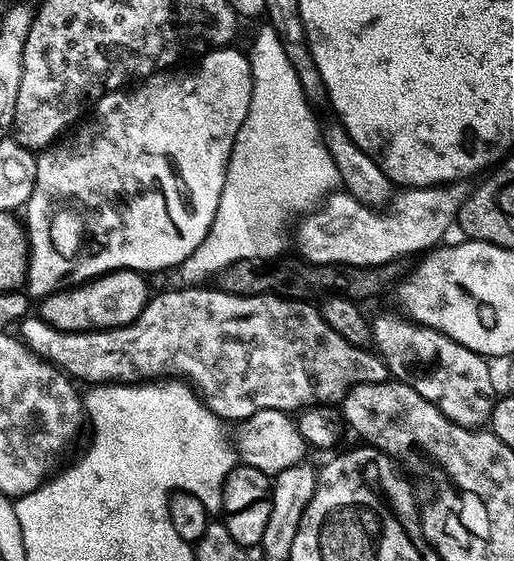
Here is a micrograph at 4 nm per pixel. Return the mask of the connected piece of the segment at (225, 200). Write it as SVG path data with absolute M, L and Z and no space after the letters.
M263 25L251 43L249 58L253 81L249 113L245 113L245 121L231 150L225 185L221 189L221 201L217 205L213 225L209 225L205 241L201 241L201 245L197 245L197 249L193 249L193 253L189 253L189 257L185 257L185 261L173 269L173 275L179 282L176 284L180 288L206 284L210 275L211 278L218 276L220 271L237 261L271 261L282 256L283 226L287 218L312 210L340 186L337 165L333 165L333 157L329 157L329 149L325 149L323 144L320 120L315 120L311 112L314 111L312 104L307 102L301 81L297 81L297 69L293 69L293 61L289 61L289 53L285 53L285 45L277 29Z

